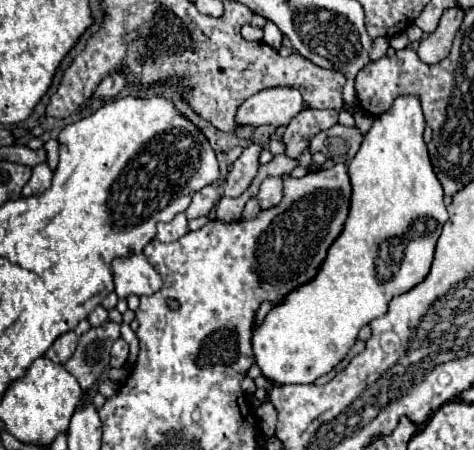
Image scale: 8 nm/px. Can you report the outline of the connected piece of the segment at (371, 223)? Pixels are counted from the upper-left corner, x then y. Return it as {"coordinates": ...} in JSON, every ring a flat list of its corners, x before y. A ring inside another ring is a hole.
{"coordinates":[[400,96,392,108,380,114,368,130,358,154,348,162,352,184,350,212,340,236,328,248,316,276,288,292,272,306,264,322,252,330,252,350,262,374,280,384,312,384,338,366,358,340,362,326,388,312,394,296,418,286,430,272,434,248,442,226,448,220,442,202,442,186,432,170,432,162,422,138,426,120,416,96]]}

